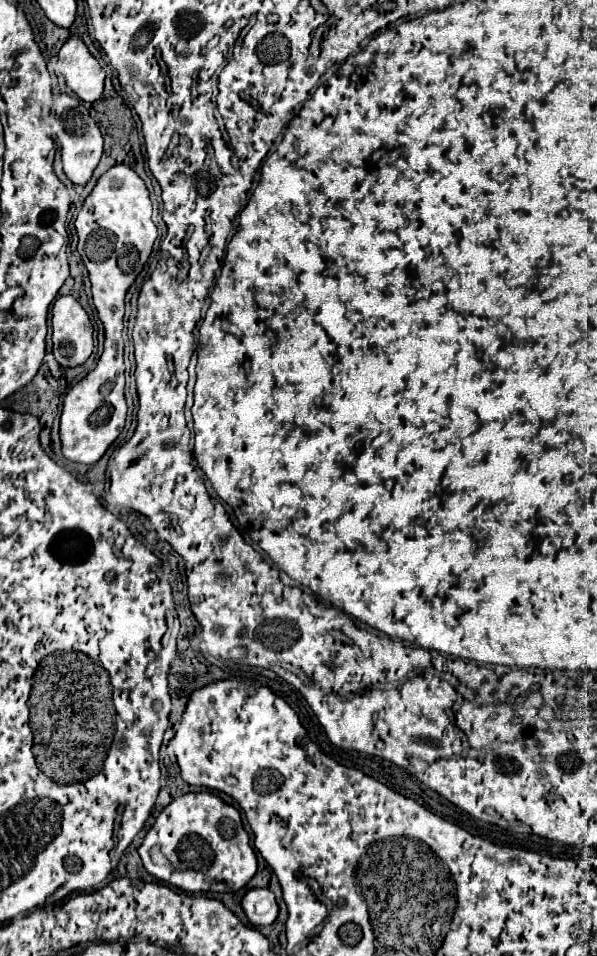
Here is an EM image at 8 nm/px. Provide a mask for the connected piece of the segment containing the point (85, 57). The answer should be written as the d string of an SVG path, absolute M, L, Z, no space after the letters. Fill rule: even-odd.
M71 36L58 53L57 67L49 67L54 102L61 93L74 95L83 102L95 102L103 94L105 70L89 54L81 38Z

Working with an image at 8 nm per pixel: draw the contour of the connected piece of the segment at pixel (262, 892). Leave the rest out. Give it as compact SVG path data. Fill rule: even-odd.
M267 888L249 890L243 896L241 906L243 906L243 910L253 926L269 926L277 920L277 914L279 914L275 894Z

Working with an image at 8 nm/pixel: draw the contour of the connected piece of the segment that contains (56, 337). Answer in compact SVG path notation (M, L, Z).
M59 296L53 304L53 356L65 366L81 366L93 354L93 326L73 296Z

